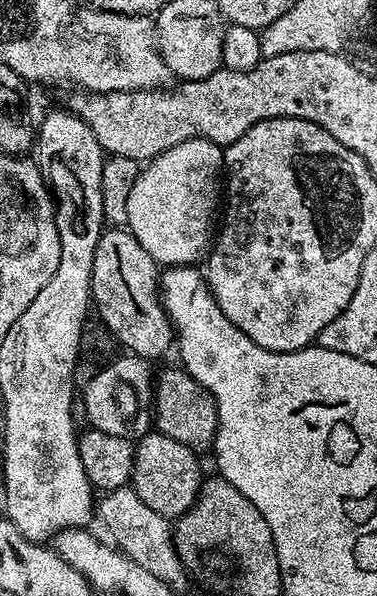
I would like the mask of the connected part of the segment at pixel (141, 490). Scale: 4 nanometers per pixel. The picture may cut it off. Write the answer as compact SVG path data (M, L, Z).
M154 429L137 440L134 449L134 477L132 486L138 499L148 505L148 509L156 509L165 519L177 520L196 501L198 490L202 487L204 472L198 464L199 456L188 445L180 445L180 441L172 441L172 437Z

